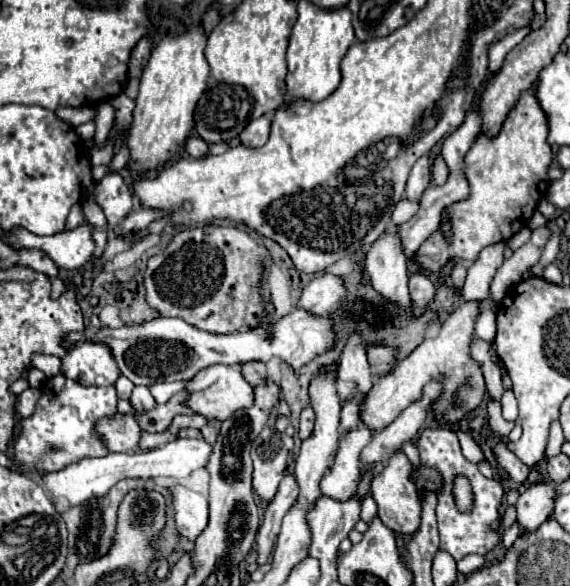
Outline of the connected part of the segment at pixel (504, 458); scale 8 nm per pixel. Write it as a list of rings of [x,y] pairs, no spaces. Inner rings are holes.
[[[503,441],[495,443],[493,447],[493,455],[495,455],[495,461],[497,465],[507,473],[507,477],[515,483],[523,483],[527,479],[527,473],[529,473],[529,467],[522,463],[519,458],[511,452]]]

